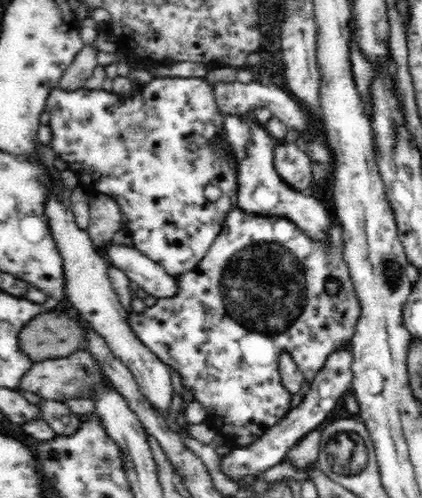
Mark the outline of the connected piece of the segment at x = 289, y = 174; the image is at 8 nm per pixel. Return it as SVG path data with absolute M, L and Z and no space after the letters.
M280 142L275 148L274 168L280 178L297 191L310 194L312 163L305 150L295 142Z

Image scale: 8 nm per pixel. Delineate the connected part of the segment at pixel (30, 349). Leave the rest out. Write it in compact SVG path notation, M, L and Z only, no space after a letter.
M45 311L34 315L18 333L20 341L20 350L25 356L33 361L42 359L52 359L54 357L65 357L72 354L72 351L85 350L86 341L83 337L83 328L78 321L69 316L65 311Z

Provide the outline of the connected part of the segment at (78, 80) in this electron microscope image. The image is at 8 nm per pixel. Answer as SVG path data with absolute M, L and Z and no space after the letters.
M96 42L83 45L80 52L74 57L73 63L61 76L59 86L68 90L84 88L84 83L92 76L94 68L99 64L97 54Z

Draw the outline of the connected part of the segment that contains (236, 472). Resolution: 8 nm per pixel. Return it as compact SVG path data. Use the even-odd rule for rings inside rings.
M351 344L342 346L338 352L328 356L324 361L324 366L316 373L311 380L310 389L303 397L301 403L296 406L296 410L290 410L288 416L272 429L268 429L259 440L254 441L247 447L232 446L232 450L220 456L221 469L228 478L238 482L244 476L260 476L260 474L276 464L280 464L280 459L288 452L288 449L302 436L306 436L310 431L320 429L328 421L328 414L332 412L336 401L350 388L353 379L351 362L353 355Z

